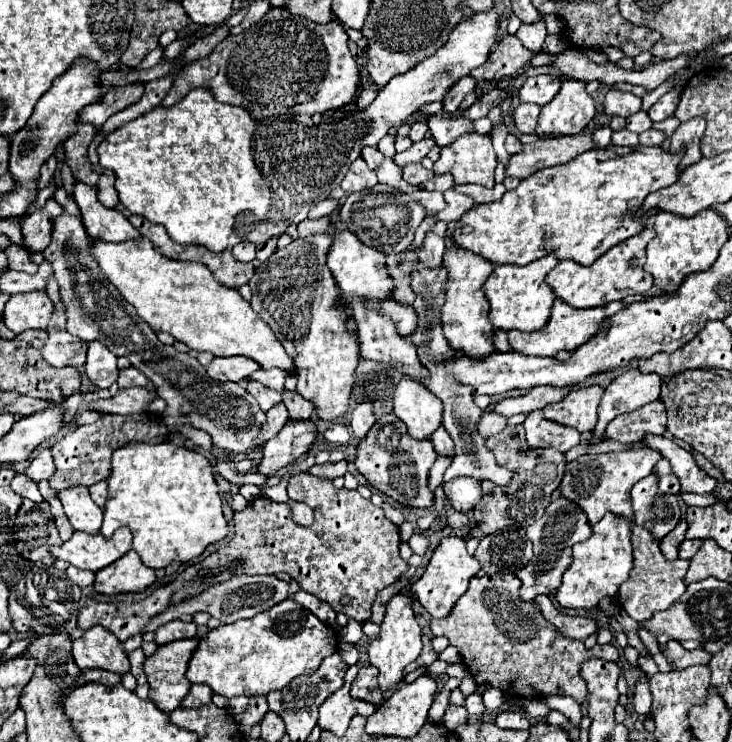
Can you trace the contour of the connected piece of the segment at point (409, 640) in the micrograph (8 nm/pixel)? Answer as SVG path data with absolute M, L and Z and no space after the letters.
M395 595L387 603L387 615L381 623L379 639L373 639L369 643L369 663L379 669L379 689L387 691L395 687L403 679L403 669L415 661L421 653L421 627L415 621L413 609L411 609L411 597L407 595Z

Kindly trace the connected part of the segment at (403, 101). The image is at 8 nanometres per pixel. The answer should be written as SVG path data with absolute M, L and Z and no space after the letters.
M495 9L461 19L449 33L447 43L437 49L435 55L427 57L411 71L393 77L367 109L333 123L315 125L309 115L257 121L249 117L247 109L219 103L207 89L195 89L177 105L157 107L109 133L97 147L99 165L115 171L115 189L121 203L131 213L163 225L169 237L179 245L203 245L213 253L233 249L239 241L261 245L271 237L287 233L289 225L305 221L309 211L341 185L349 165L361 155L365 145L377 145L389 129L403 125L403 121L421 105L441 101L455 81L483 65L497 41L497 31L499 15Z

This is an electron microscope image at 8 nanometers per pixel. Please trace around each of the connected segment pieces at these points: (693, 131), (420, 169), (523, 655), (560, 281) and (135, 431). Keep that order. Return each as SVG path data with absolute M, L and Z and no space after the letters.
M695 117L687 123L681 123L679 129L671 135L671 153L679 153L681 149L685 149L679 163L679 171L687 165L697 163L703 157L699 151L699 141L703 137L703 131L705 131L703 117Z
M411 163L403 167L403 177L411 183L411 185L423 185L425 181L433 179L435 173L431 169L425 169L421 163Z
M499 573L495 577L473 577L451 615L431 621L433 635L445 635L449 645L457 647L463 665L477 685L501 689L511 699L567 695L581 705L587 701L587 687L579 677L579 665L587 657L617 661L619 649L615 645L599 643L585 649L583 641L563 637L563 633L543 619L539 607L527 607L519 597L519 587L521 581L515 575Z
M645 227L641 233L609 249L591 267L583 267L575 261L559 261L557 267L547 275L547 285L553 289L557 299L565 301L575 309L603 307L611 301L621 301L629 295L647 295L655 283L653 277L643 269L643 265L645 265L645 247L653 237L655 231L651 227Z
M149 413L139 415L107 415L97 419L91 425L83 425L77 431L67 433L61 441L53 445L53 459L55 459L55 475L51 477L49 485L55 493L69 489L69 487L91 487L99 481L105 481L111 475L111 455L115 449L127 445L127 443L163 443L169 439L169 429L163 423L161 415L153 419Z

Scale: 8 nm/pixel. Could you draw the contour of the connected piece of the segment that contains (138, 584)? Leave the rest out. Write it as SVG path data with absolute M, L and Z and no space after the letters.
M131 549L127 555L123 555L115 565L109 565L107 569L101 569L95 573L95 591L101 595L117 595L117 593L141 593L149 585L155 583L155 571L147 569L139 555Z

